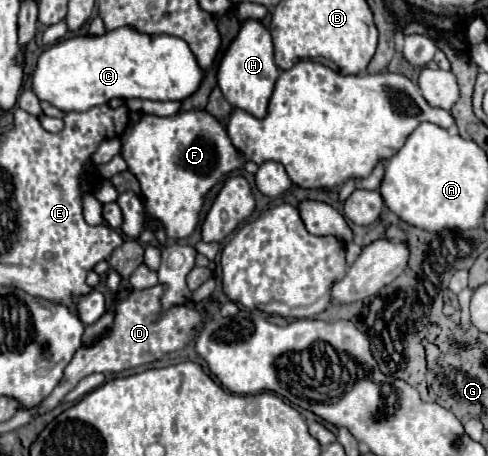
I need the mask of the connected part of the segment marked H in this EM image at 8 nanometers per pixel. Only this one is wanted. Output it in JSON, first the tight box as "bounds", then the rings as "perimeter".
{"bounds":[218,20,280,118],"perimeter":[[[256,20],[242,24],[238,38],[230,44],[218,66],[218,82],[224,98],[232,108],[240,108],[254,118],[264,118],[280,68],[274,64],[270,32]]]}

